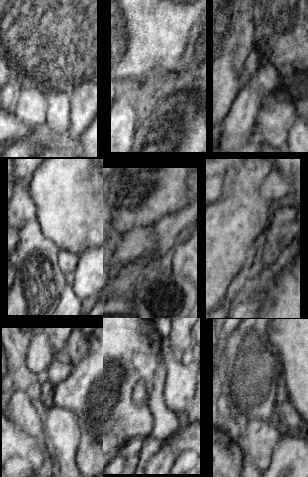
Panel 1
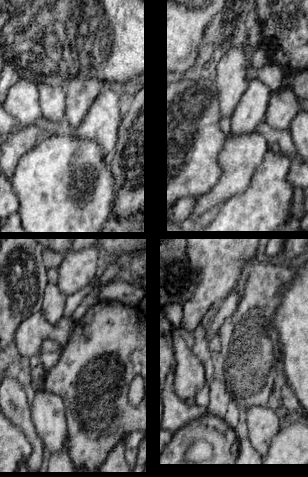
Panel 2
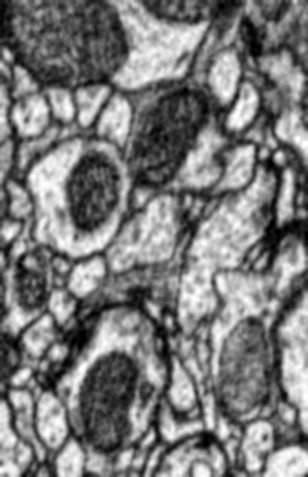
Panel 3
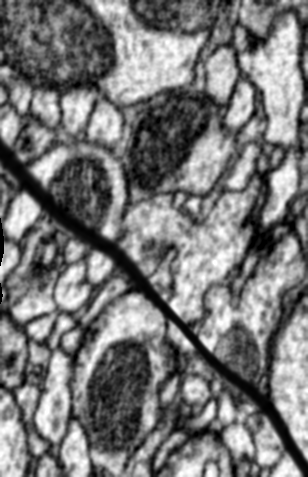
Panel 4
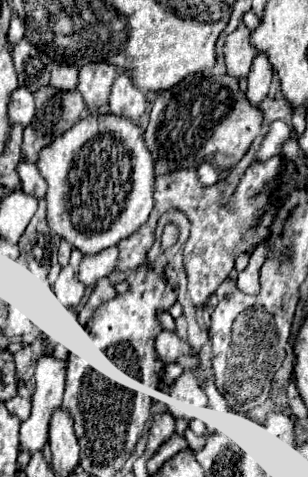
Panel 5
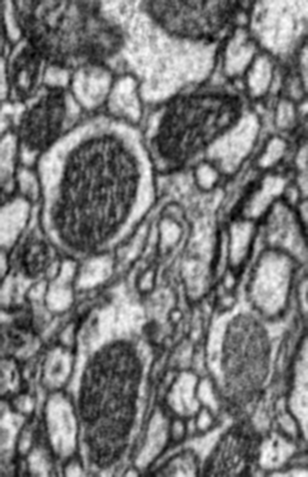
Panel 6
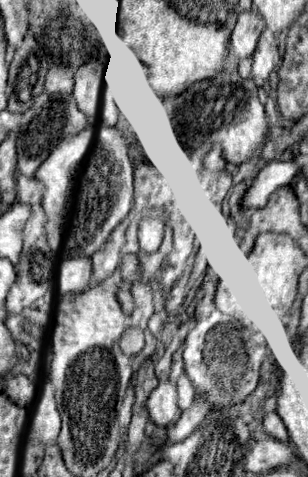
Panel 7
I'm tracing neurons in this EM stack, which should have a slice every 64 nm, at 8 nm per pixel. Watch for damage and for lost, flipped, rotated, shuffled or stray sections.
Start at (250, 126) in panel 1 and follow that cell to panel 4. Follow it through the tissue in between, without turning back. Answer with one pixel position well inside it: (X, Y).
(242, 107)

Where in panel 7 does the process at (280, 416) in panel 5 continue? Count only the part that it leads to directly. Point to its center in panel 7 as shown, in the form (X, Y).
(269, 455)

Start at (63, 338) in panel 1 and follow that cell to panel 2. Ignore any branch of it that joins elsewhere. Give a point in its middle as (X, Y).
(54, 303)

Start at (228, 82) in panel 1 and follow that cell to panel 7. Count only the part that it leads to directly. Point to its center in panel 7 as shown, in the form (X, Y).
(249, 27)

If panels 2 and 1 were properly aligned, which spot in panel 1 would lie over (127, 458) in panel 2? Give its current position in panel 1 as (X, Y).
(130, 461)

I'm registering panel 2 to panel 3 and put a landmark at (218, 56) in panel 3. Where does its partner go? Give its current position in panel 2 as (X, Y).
(231, 48)

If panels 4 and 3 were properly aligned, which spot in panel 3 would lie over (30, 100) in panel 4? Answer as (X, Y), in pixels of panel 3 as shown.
(43, 89)

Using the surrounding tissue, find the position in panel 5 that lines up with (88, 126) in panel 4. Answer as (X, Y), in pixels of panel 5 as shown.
(106, 108)

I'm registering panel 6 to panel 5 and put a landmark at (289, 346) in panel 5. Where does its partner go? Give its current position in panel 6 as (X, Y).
(280, 358)

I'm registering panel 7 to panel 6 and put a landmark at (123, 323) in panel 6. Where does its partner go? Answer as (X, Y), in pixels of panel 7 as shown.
(102, 330)

